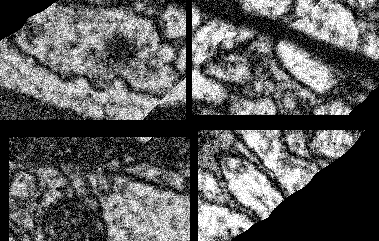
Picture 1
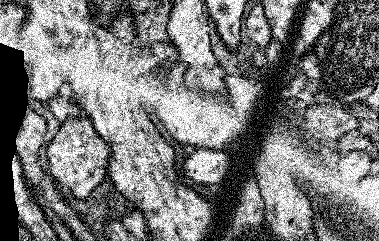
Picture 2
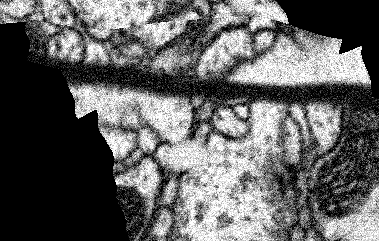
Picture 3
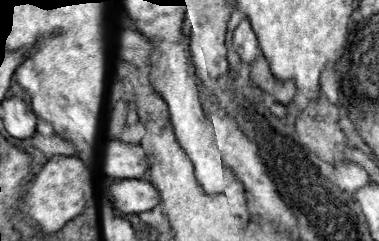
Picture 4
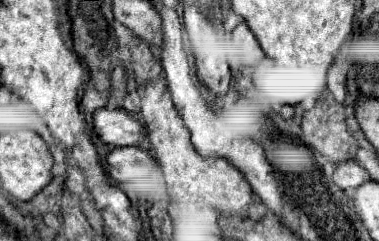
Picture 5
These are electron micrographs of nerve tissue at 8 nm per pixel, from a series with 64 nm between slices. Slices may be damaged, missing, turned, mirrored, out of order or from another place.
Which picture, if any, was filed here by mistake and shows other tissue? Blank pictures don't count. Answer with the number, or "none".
3

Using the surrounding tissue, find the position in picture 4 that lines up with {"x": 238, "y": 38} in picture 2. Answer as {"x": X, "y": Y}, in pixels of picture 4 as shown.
{"x": 220, "y": 51}

